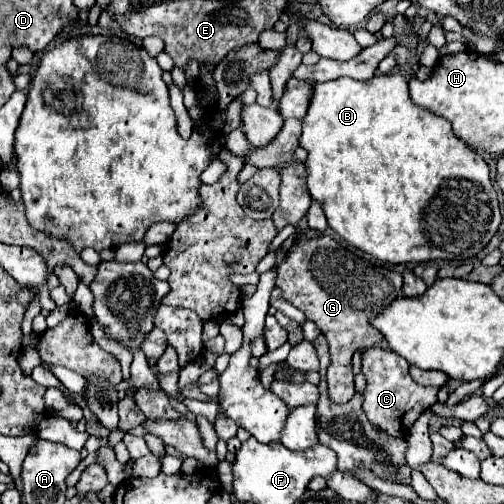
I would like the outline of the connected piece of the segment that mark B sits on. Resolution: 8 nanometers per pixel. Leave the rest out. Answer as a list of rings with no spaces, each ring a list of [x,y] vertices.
[[[382,74],[374,76],[366,82],[358,82],[352,78],[338,78],[330,80],[326,84],[314,84],[308,112],[302,120],[302,134],[300,134],[300,146],[308,152],[306,158],[306,188],[310,196],[322,204],[324,214],[328,218],[328,226],[340,234],[346,242],[354,244],[356,248],[372,254],[374,258],[390,264],[404,264],[404,262],[428,262],[428,260],[468,260],[476,256],[496,234],[502,216],[498,206],[498,196],[494,190],[494,184],[490,180],[490,168],[482,160],[478,152],[468,148],[460,138],[454,136],[452,126],[442,116],[432,114],[430,110],[416,106],[408,96],[408,82],[402,74]]]

